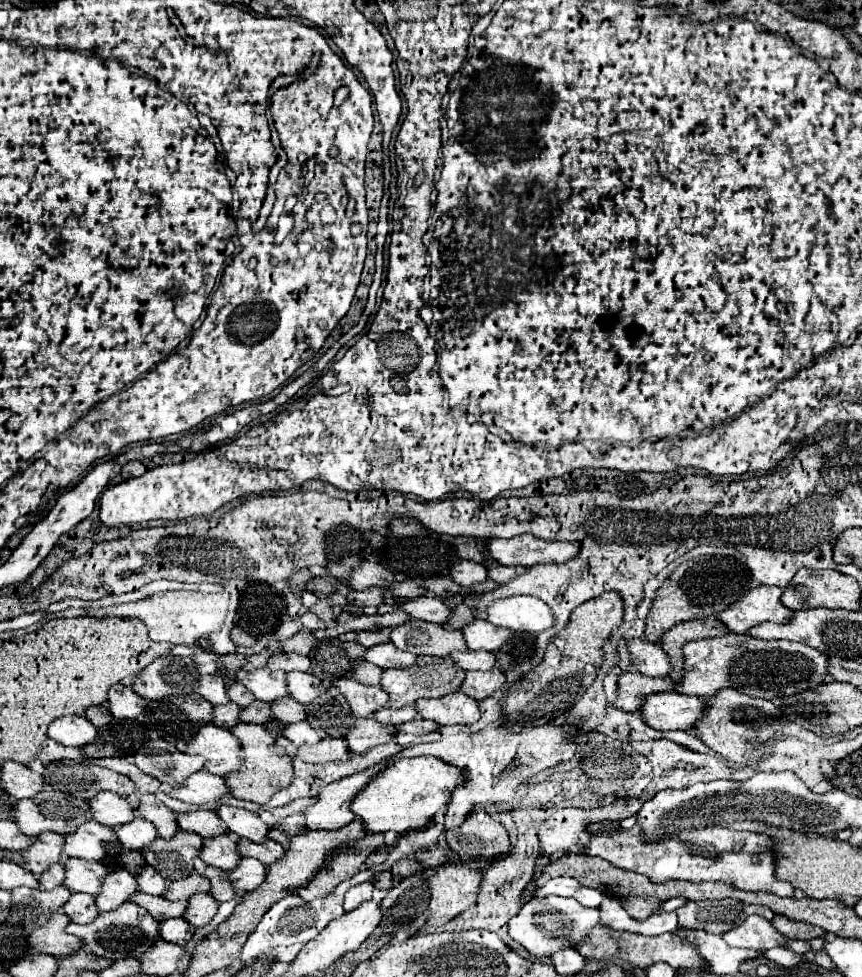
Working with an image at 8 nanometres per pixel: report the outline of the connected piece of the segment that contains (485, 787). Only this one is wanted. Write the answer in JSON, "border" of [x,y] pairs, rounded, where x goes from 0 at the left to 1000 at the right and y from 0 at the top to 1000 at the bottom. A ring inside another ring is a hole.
{"border":[[[577,740],[563,744],[556,750],[532,750],[516,754],[505,760],[491,760],[474,767],[468,767],[454,777],[465,775],[484,775],[484,773],[505,773],[514,781],[521,781],[535,789],[542,789],[542,797],[526,808],[521,832],[516,836],[516,849],[519,846],[532,846],[537,838],[542,838],[542,830],[546,830],[553,822],[584,822],[590,820],[597,814],[597,808],[607,797],[618,795],[625,789],[632,789],[648,779],[655,779],[665,775],[667,760],[658,756],[667,744],[648,744],[642,740],[632,740],[628,744],[604,744],[602,750],[595,746],[586,746]]]}

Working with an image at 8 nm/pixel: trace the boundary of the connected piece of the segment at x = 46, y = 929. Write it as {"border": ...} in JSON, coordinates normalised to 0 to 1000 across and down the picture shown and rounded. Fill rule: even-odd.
{"border":[[[61,934],[57,939],[57,943],[48,949],[43,949],[31,965],[38,973],[45,973],[45,975],[55,975],[55,977],[61,977],[61,980],[68,980],[68,977],[82,977],[87,975],[89,971],[94,971],[96,965],[92,965],[92,959],[87,957],[80,957],[75,953],[75,947],[80,945],[78,937],[73,934]]]}

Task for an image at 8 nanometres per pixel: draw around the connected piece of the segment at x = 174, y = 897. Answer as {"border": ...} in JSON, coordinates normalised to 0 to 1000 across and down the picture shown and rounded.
{"border":[[[224,894],[224,896],[210,898],[205,902],[196,902],[194,904],[194,912],[189,914],[189,918],[196,920],[196,922],[217,922],[226,912],[242,914],[242,910],[245,910],[242,900]]]}

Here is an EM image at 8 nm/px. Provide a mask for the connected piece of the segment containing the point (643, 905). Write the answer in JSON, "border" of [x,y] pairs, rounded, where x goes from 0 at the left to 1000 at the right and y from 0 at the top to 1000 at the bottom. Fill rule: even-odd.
{"border":[[[732,916],[732,918],[727,918],[727,920],[720,920],[720,924],[723,924],[725,932],[727,932],[734,941],[741,941],[741,943],[744,943],[744,941],[751,941],[751,937],[760,934],[769,922],[762,922],[762,920],[741,920],[741,918]]]}

